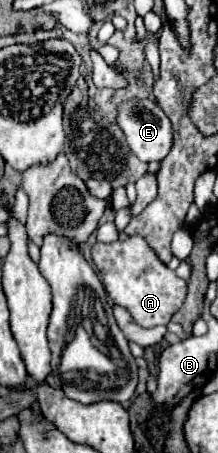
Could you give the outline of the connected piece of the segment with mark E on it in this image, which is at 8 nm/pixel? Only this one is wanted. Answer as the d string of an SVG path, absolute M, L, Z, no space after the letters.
M132 99L128 103L120 105L120 115L118 115L118 125L122 127L126 141L134 155L138 159L150 163L150 161L162 161L174 143L174 127L168 119L168 115L162 111L162 107L150 99Z

